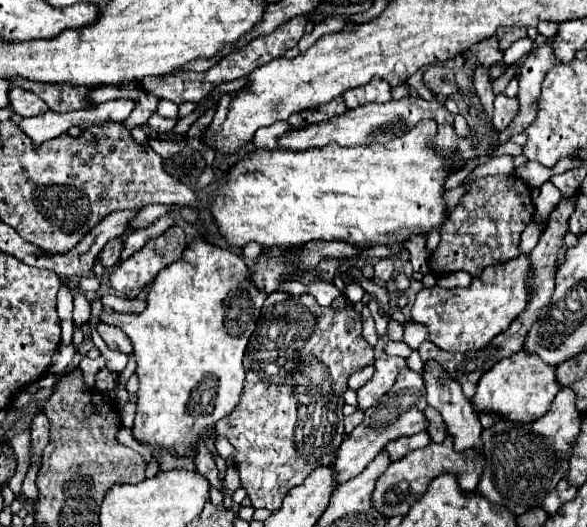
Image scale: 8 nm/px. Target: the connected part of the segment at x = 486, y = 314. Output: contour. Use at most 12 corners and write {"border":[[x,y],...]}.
{"border":[[529,257],[469,287],[421,289],[409,321],[443,351],[483,349],[527,307]]}

